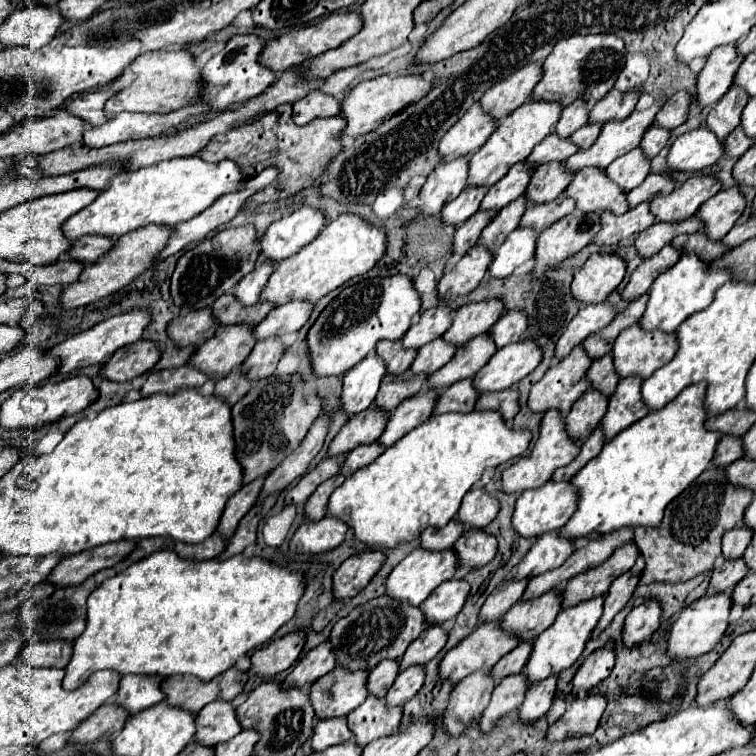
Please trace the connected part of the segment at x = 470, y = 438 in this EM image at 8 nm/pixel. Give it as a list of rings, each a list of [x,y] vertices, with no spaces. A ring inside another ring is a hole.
[[[474,410],[474,412],[448,412],[430,416],[428,422],[416,426],[390,446],[372,464],[356,470],[342,486],[334,490],[328,504],[328,516],[344,520],[352,526],[354,536],[368,546],[392,548],[400,542],[410,542],[422,534],[426,526],[444,526],[458,512],[464,494],[480,480],[486,466],[498,466],[526,452],[532,440],[530,430],[512,430],[506,426],[498,410]]]

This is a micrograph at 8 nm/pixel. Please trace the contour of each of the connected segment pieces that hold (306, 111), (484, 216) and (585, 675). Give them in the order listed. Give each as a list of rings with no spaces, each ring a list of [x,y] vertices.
[[[312,90],[308,92],[302,100],[294,102],[294,122],[298,126],[304,126],[316,118],[328,118],[328,116],[336,116],[340,114],[340,100],[320,92],[320,90]]]
[[[492,210],[492,212],[476,212],[474,216],[470,216],[462,226],[458,226],[456,230],[456,236],[454,236],[454,254],[460,254],[464,256],[480,238],[480,232],[494,220],[498,212]]]
[[[608,642],[606,646],[602,646],[600,650],[592,652],[582,666],[578,668],[574,680],[572,680],[572,692],[578,694],[580,690],[590,690],[594,688],[598,682],[602,682],[604,678],[610,676],[614,668],[614,644]]]

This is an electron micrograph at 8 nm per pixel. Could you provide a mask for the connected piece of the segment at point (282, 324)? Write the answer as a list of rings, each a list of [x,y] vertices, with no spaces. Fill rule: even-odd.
[[[292,300],[288,304],[276,306],[256,328],[254,336],[262,340],[264,336],[282,336],[290,332],[298,332],[310,318],[314,310],[314,302]]]

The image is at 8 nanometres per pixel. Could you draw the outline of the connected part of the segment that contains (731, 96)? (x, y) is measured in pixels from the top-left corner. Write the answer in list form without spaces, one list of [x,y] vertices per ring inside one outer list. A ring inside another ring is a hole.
[[[732,86],[722,96],[722,100],[716,106],[712,106],[706,126],[712,128],[712,132],[716,132],[716,136],[720,140],[724,140],[740,124],[740,116],[742,116],[744,106],[748,104],[748,100],[750,100],[750,96],[746,94],[744,88]]]

